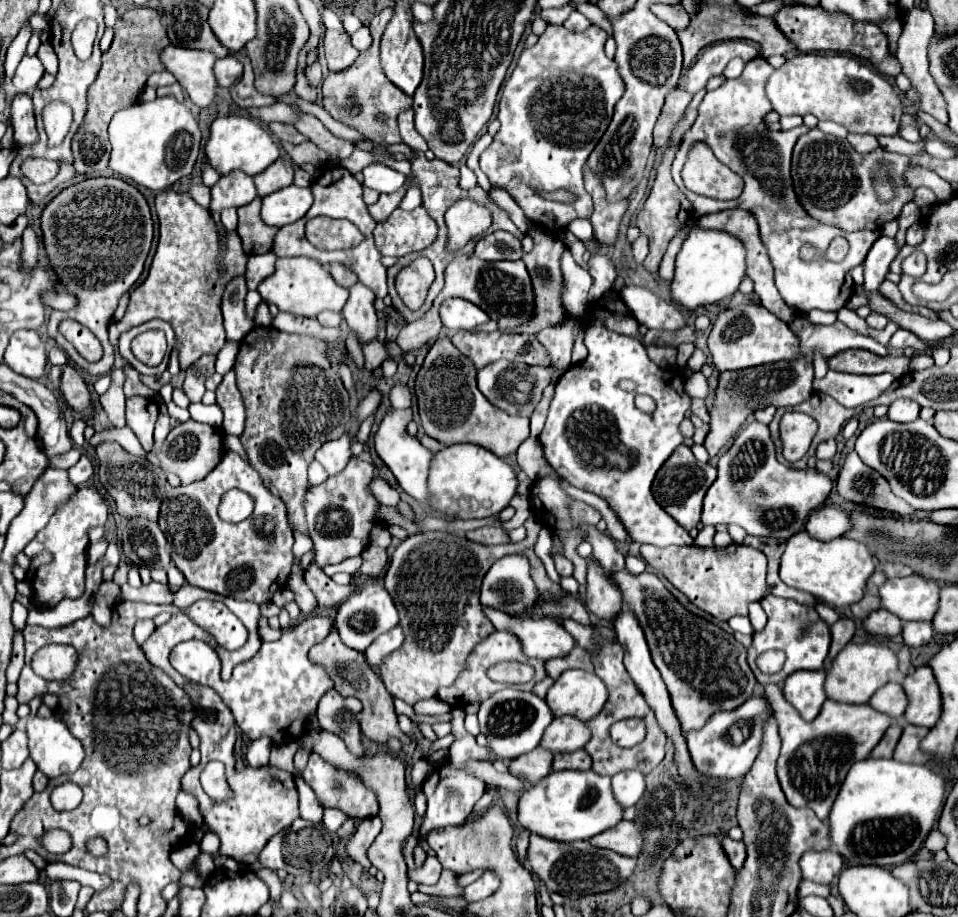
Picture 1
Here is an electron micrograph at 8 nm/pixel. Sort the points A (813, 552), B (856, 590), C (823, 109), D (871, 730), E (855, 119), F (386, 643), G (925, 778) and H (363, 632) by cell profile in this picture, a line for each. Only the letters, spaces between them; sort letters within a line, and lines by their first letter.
A B
C E
D
F
G
H

